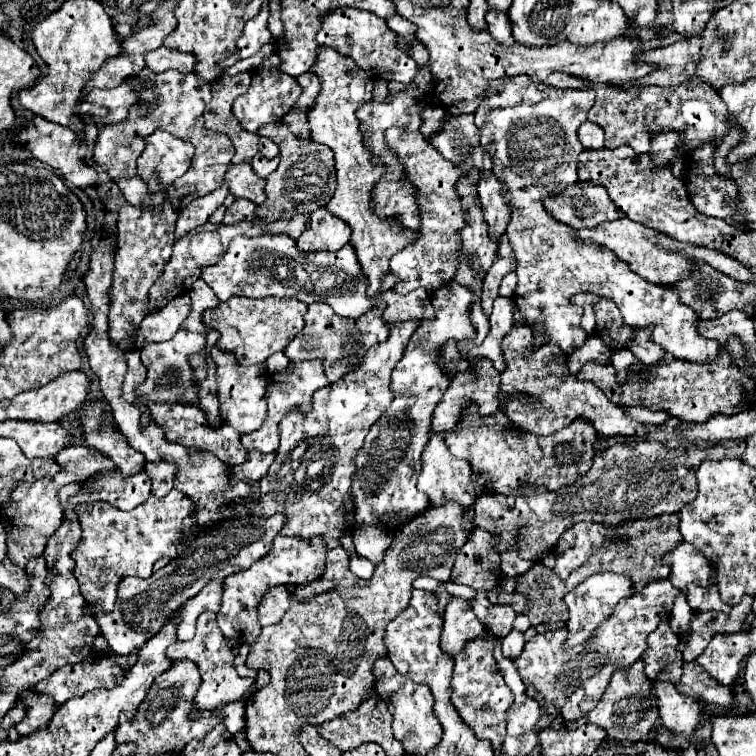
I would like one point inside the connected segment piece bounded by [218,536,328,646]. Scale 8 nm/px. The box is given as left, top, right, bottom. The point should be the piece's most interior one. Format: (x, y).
(296, 561)

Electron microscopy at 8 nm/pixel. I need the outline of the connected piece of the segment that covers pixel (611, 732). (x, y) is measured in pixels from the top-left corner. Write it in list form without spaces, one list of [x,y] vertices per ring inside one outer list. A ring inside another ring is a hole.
[[[638,660],[632,666],[614,672],[606,694],[587,716],[584,714],[584,718],[588,722],[582,726],[588,724],[602,726],[608,732],[608,740],[632,740],[632,742],[644,740],[658,722],[658,706],[656,698],[652,696],[652,682],[644,674],[644,660]]]

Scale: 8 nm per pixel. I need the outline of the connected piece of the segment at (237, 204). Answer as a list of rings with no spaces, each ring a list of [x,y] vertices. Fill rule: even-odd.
[[[236,198],[234,204],[230,208],[226,208],[222,224],[236,224],[236,222],[242,222],[242,220],[252,222],[254,220],[254,210],[256,210],[256,204],[248,202],[244,198]]]

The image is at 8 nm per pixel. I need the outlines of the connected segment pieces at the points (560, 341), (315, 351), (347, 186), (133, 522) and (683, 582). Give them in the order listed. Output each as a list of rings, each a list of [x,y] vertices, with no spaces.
[[[512,76],[504,78],[504,82],[492,82],[488,86],[488,94],[484,94],[482,104],[476,108],[476,126],[480,130],[480,144],[494,160],[494,174],[498,180],[504,182],[508,202],[512,208],[512,220],[508,224],[508,240],[512,250],[516,252],[516,274],[518,286],[514,294],[514,302],[526,314],[530,326],[542,322],[546,326],[548,342],[558,344],[566,354],[578,350],[584,340],[584,330],[580,325],[583,311],[582,307],[572,305],[570,298],[579,292],[591,292],[600,297],[608,296],[616,303],[624,322],[632,328],[648,328],[654,326],[650,340],[660,344],[666,352],[674,358],[688,360],[688,362],[712,362],[720,352],[720,344],[716,340],[708,340],[698,334],[698,316],[690,306],[680,304],[678,294],[672,288],[664,288],[640,278],[636,272],[628,268],[626,262],[618,260],[610,250],[600,250],[588,242],[576,242],[574,230],[562,222],[556,222],[544,208],[542,200],[552,194],[560,194],[566,186],[578,182],[576,164],[578,154],[584,150],[578,140],[578,128],[586,122],[588,110],[594,102],[594,90],[558,90],[552,86],[544,86],[542,82],[532,82],[528,76]]]
[[[314,302],[308,308],[304,330],[288,344],[284,354],[292,362],[306,358],[322,358],[326,366],[326,376],[330,378],[330,382],[336,382],[338,378],[354,370],[374,344],[382,344],[386,340],[388,326],[382,320],[382,308],[372,308],[360,318],[342,318],[326,302]]]
[[[318,46],[318,56],[316,56],[316,62],[310,68],[310,72],[314,72],[320,78],[320,94],[316,96],[316,102],[308,112],[312,140],[316,140],[318,144],[326,144],[328,148],[334,150],[336,174],[338,174],[338,188],[336,188],[332,200],[326,204],[326,208],[334,216],[342,218],[352,228],[350,244],[354,246],[354,250],[358,254],[358,260],[362,264],[362,270],[364,270],[364,274],[368,278],[368,284],[370,284],[368,294],[372,298],[382,298],[388,304],[386,312],[384,312],[384,320],[386,322],[412,320],[412,318],[428,320],[428,318],[434,316],[434,308],[432,308],[430,296],[424,290],[414,290],[408,296],[400,296],[394,290],[378,294],[380,280],[388,272],[390,258],[398,250],[402,250],[404,246],[414,242],[416,234],[402,228],[392,218],[380,220],[378,216],[374,216],[374,212],[370,208],[370,190],[374,188],[374,184],[384,174],[384,168],[372,164],[372,156],[364,148],[362,134],[358,132],[360,122],[358,122],[354,112],[358,110],[358,106],[372,100],[374,80],[368,74],[364,74],[364,70],[356,68],[352,58],[344,58],[342,54],[338,54],[336,50],[332,50],[328,46]]]
[[[172,490],[164,498],[150,494],[146,502],[130,512],[122,512],[108,502],[82,502],[76,504],[76,516],[82,526],[82,536],[72,552],[74,556],[74,576],[86,578],[80,585],[80,592],[94,606],[100,606],[106,598],[104,588],[116,586],[118,580],[126,576],[150,578],[152,566],[158,558],[174,558],[178,544],[182,542],[180,524],[192,514],[192,500],[180,490]]]
[[[680,542],[672,552],[664,556],[664,562],[670,564],[670,582],[678,590],[684,590],[690,582],[710,586],[712,578],[710,562],[692,544]]]

